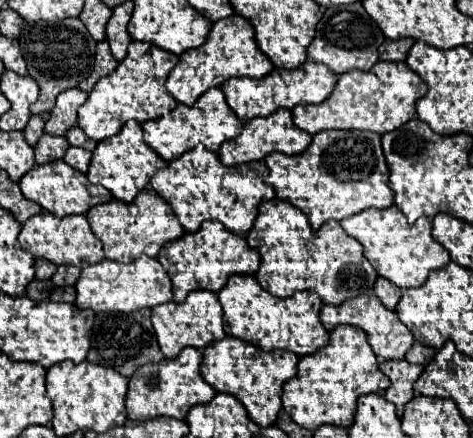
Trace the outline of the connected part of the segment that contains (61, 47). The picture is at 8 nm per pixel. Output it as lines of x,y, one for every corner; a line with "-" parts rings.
65,19
59,23
25,23
19,35
21,53
27,63
29,75
39,83
39,99
31,105
31,113
39,115
51,111
55,97
71,87
77,87
89,77
95,63
95,45
97,41
89,35
81,19

